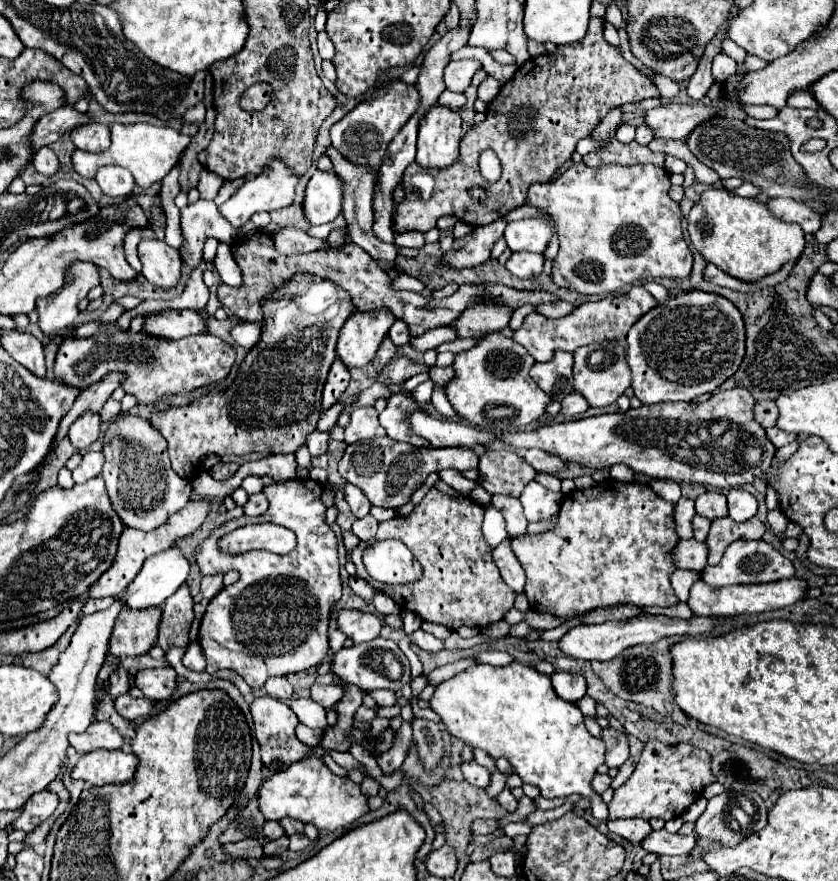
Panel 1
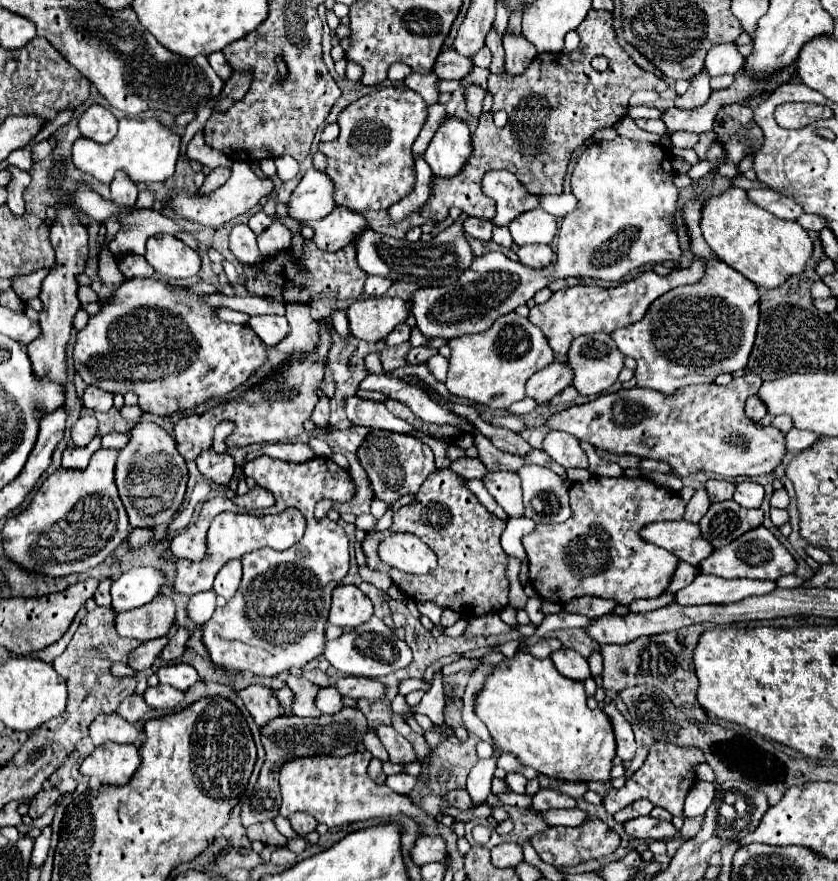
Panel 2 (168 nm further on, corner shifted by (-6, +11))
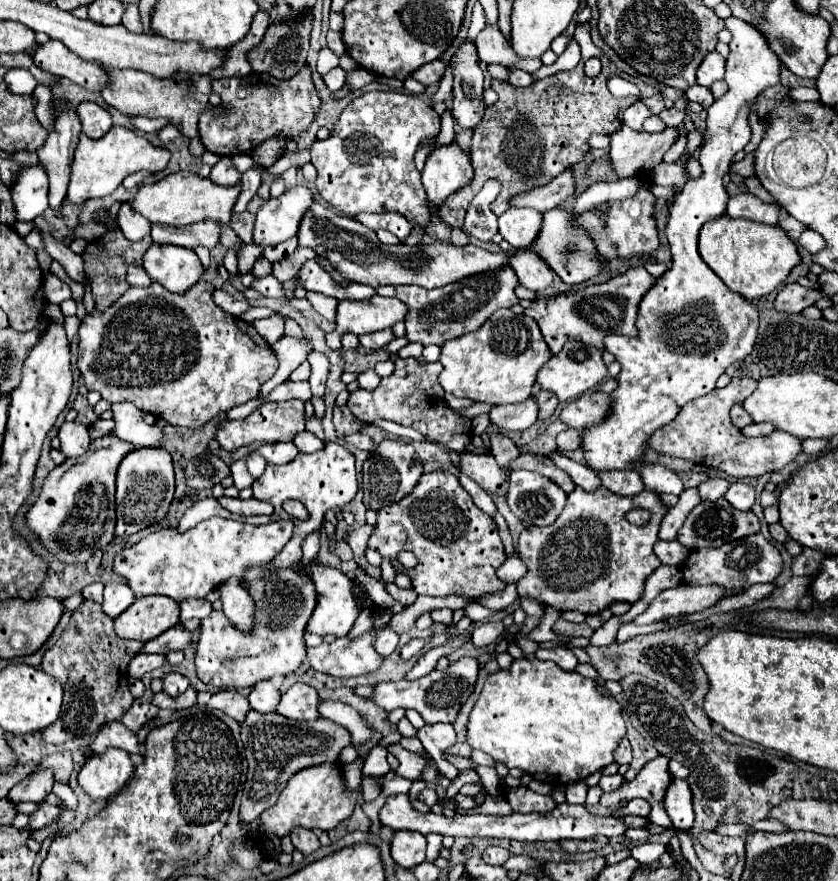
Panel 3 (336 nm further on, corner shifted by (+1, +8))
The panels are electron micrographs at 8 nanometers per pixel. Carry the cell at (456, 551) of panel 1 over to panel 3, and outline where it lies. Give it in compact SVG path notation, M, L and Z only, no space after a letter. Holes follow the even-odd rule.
M435 470L423 474L411 494L397 504L383 506L369 538L369 546L379 550L381 556L391 558L395 566L395 556L403 550L411 550L419 560L417 566L413 570L399 568L399 572L413 578L413 590L417 594L459 594L469 600L479 600L485 594L505 588L505 584L495 576L497 568L507 560L497 524L473 504L469 492L451 472Z

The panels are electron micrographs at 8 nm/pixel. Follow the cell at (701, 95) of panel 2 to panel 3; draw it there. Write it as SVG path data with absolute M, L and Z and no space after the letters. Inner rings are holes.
M669 108L669 110L663 110L663 112L659 114L659 118L661 118L669 128L675 128L675 126L679 126L679 124L683 122L683 118L685 118L685 110Z

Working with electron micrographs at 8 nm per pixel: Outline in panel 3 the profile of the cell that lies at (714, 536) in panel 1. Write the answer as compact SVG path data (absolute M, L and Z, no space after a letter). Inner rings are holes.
M719 498L715 502L701 502L693 508L693 512L687 516L683 528L677 534L677 540L689 548L689 550L697 550L697 548L719 548L725 542L733 542L739 538L745 538L749 534L757 534L759 532L759 518L749 510L749 512L741 512L737 508L733 508L725 498Z

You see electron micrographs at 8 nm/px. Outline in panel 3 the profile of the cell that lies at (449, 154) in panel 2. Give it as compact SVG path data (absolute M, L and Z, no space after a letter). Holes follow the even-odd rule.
M453 142L437 146L423 168L423 188L433 206L441 206L453 192L467 186L473 178L469 156Z

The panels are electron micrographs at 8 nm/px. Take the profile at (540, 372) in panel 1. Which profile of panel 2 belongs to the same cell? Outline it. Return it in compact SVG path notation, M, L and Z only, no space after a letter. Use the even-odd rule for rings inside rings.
M556 359L554 363L550 363L548 367L544 367L542 371L538 371L536 375L530 377L526 395L534 397L540 405L548 405L548 401L556 393L560 393L562 389L572 385L572 371L568 367L570 365L566 359Z

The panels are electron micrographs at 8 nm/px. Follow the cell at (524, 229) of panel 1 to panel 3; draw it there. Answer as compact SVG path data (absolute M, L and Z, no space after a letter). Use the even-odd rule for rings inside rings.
M509 208L499 216L501 236L515 248L525 248L541 230L541 214L533 208Z

